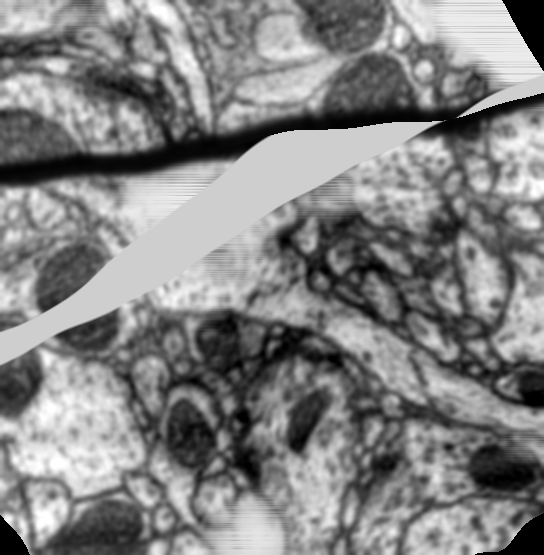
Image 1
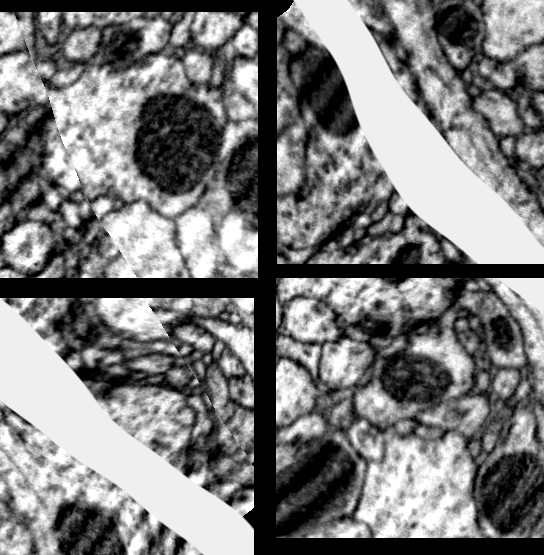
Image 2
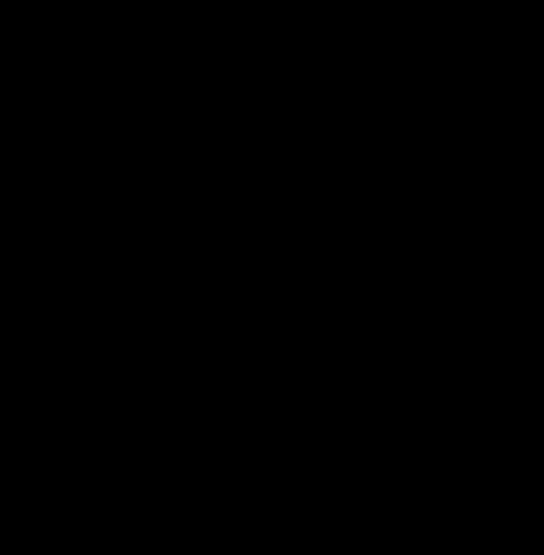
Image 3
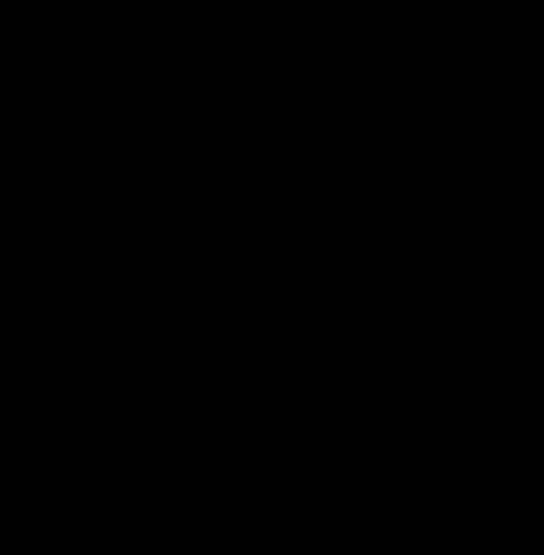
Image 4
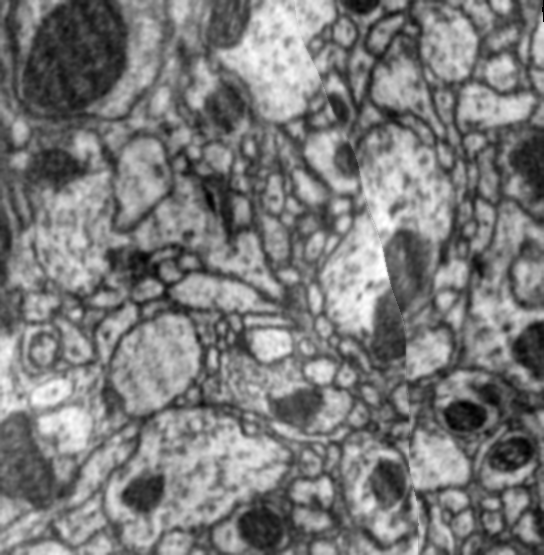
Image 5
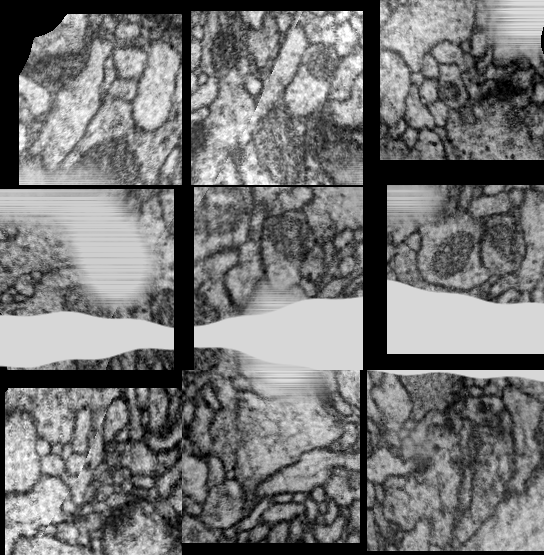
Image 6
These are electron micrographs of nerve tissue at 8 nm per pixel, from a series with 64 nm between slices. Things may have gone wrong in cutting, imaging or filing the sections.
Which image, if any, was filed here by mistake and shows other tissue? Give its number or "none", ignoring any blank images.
6

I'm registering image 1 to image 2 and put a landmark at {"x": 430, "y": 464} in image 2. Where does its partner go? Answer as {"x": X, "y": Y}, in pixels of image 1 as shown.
{"x": 115, "y": 414}

